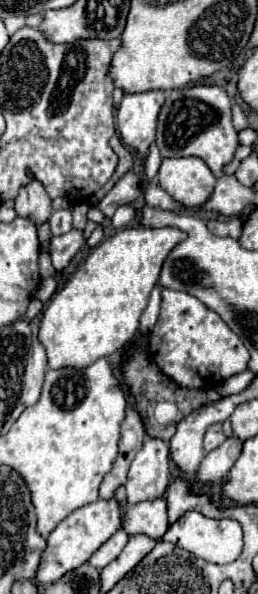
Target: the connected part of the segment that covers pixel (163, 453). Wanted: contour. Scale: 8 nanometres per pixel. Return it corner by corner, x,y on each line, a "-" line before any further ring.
148,438
130,464
126,480
128,504
160,498
170,482
170,448
160,438

